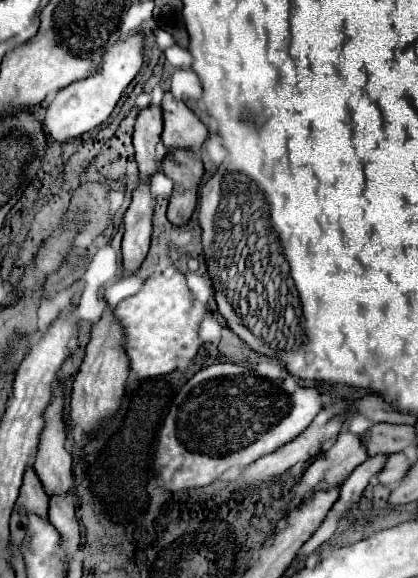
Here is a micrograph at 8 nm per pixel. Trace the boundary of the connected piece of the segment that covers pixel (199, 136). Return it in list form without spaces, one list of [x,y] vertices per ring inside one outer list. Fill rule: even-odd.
[[[170,92],[164,94],[164,132],[162,142],[168,150],[192,150],[198,152],[204,140],[208,138],[208,128],[200,122],[200,118],[180,100],[176,100]]]

